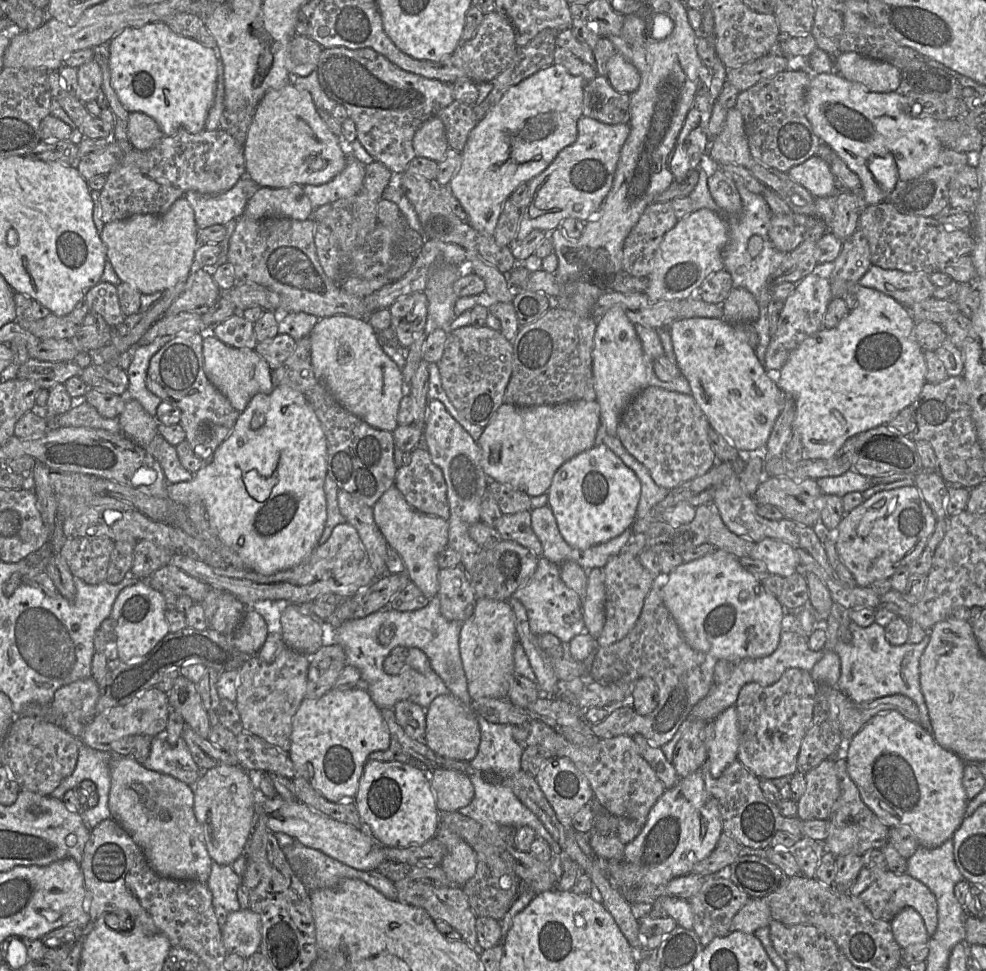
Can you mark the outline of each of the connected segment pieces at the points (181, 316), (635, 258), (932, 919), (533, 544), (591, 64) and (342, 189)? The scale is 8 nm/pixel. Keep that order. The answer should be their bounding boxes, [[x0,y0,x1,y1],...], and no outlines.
[[136,312,213,346],[623,201,677,278],[848,866,937,937],[495,511,542,557],[554,28,598,83],[302,154,366,210]]

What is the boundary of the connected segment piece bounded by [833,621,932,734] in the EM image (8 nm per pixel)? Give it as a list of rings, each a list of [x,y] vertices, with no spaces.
[[[851,621],[849,630],[852,634],[851,641],[847,643],[838,640],[833,649],[841,662],[841,674],[836,687],[844,692],[855,705],[863,705],[884,696],[905,695],[918,707],[919,724],[932,734],[928,708],[920,687],[919,669],[920,657],[930,641],[929,633],[917,644],[907,642],[895,646],[886,639],[884,627],[876,622],[868,627],[862,627]]]

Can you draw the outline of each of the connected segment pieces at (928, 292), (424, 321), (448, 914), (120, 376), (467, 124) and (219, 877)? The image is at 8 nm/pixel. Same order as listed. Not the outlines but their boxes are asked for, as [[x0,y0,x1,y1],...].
[[859,265,936,309],[390,292,431,349],[393,879,479,950],[79,363,129,394],[437,100,480,152],[206,854,245,930]]

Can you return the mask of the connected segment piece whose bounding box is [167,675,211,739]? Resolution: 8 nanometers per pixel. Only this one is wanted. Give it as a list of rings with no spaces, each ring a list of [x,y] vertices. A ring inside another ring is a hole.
[[[179,675],[169,692],[170,710],[175,710],[184,718],[185,723],[202,738],[208,738],[211,725],[209,713],[205,709],[197,684]]]

